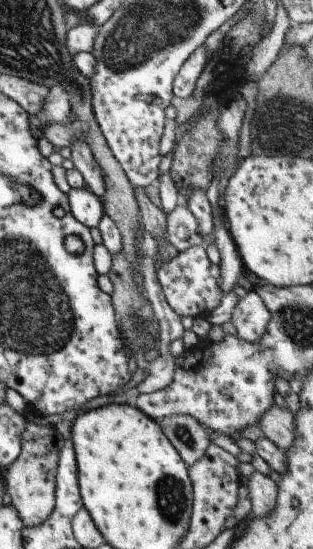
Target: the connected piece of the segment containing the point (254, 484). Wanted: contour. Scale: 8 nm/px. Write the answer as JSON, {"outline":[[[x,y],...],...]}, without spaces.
{"outline":[[[257,470],[245,478],[251,515],[267,517],[277,505],[277,485],[269,477],[261,475]]]}

